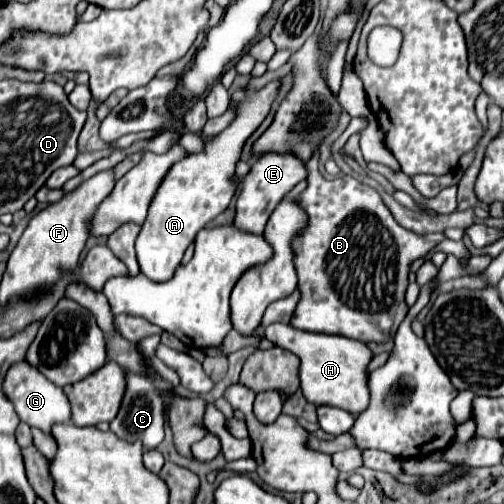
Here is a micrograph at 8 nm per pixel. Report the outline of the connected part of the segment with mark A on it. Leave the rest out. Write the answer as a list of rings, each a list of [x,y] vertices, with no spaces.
[[[275,79],[253,93],[247,93],[247,87],[235,89],[231,95],[231,101],[235,103],[235,119],[229,123],[229,127],[213,137],[207,137],[201,153],[189,153],[169,169],[149,205],[149,215],[135,243],[137,261],[145,277],[153,281],[169,281],[169,277],[173,277],[173,269],[181,263],[183,253],[189,243],[193,243],[197,231],[227,209],[239,181],[235,167],[241,157],[241,149],[251,133],[269,115],[279,87],[281,81]]]

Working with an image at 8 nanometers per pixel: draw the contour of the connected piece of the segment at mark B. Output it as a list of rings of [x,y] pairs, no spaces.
[[[313,153],[313,157],[307,161],[309,185],[297,197],[297,203],[309,217],[309,223],[293,241],[293,261],[299,261],[301,301],[291,319],[291,325],[303,331],[357,339],[361,343],[387,343],[395,337],[397,327],[409,311],[405,303],[405,291],[413,259],[427,254],[443,239],[443,235],[417,235],[401,227],[375,189],[349,175],[331,181],[325,179],[317,169],[317,159],[319,153]]]

